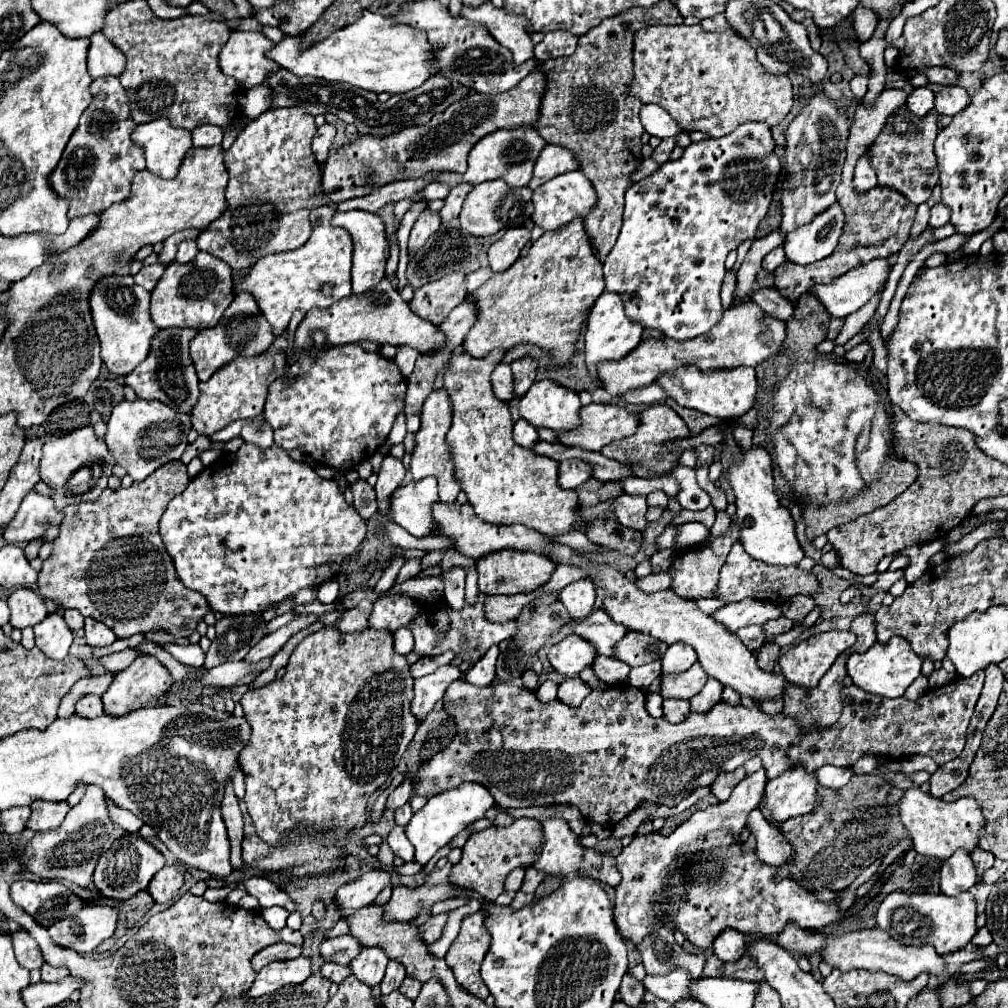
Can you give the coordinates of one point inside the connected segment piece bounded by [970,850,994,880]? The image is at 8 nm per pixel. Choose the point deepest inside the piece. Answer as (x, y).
(982, 860)

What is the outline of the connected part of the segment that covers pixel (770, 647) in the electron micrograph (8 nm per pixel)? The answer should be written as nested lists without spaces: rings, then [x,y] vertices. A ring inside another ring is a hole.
[[[766,642],[764,648],[760,650],[760,656],[758,656],[758,666],[764,668],[766,672],[772,672],[774,670],[774,664],[780,656],[780,646],[772,644],[772,642]]]

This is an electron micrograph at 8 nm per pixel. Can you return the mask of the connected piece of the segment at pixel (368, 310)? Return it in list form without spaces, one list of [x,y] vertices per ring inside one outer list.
[[[382,280],[380,286],[376,286],[370,294],[362,294],[362,298],[358,296],[350,296],[350,298],[342,298],[338,304],[334,304],[330,310],[312,310],[310,314],[306,314],[306,318],[300,322],[298,330],[296,330],[296,352],[298,350],[306,350],[312,342],[312,334],[316,330],[322,330],[326,334],[326,344],[328,346],[342,346],[342,344],[352,344],[352,342],[362,342],[362,340],[372,340],[372,342],[380,342],[380,344],[392,344],[392,346],[412,346],[416,350],[420,350],[422,354],[434,352],[434,350],[442,350],[444,346],[444,334],[438,330],[438,326],[426,322],[424,318],[416,316],[408,302],[404,302],[398,294],[398,290],[394,290],[394,286],[388,280]]]

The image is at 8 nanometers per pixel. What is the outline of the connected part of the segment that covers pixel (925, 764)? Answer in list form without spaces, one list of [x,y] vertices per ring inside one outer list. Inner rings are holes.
[[[910,756],[910,758],[904,758],[904,760],[900,760],[900,766],[902,766],[904,774],[914,774],[918,770],[926,770],[926,772],[934,774],[938,770],[938,764],[932,758],[928,758],[928,756]]]

